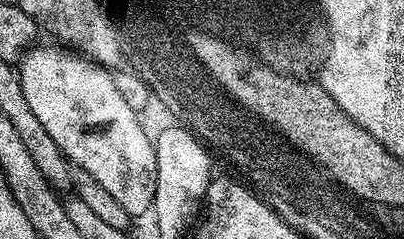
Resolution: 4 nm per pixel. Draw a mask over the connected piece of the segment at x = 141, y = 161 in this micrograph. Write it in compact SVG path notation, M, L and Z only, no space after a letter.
M38 46L26 51L17 66L21 92L25 92L29 108L33 108L68 162L85 168L128 214L148 213L155 200L157 156L152 135L147 135L135 115L136 107L125 104L108 67L78 52Z

